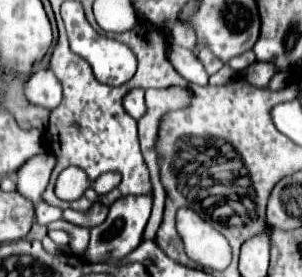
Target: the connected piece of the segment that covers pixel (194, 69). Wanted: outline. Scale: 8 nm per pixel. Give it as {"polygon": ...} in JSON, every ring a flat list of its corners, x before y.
{"polygon":[[170,47,170,63,174,65,174,69,190,83,198,83,198,85,206,85,208,83,208,73,204,71,202,63,198,61,198,57,194,52,182,47]]}

